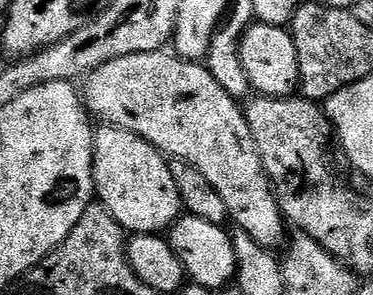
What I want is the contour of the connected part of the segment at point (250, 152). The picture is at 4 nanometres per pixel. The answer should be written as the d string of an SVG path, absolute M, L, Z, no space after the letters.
M167 50L150 53L134 53L126 57L118 57L114 61L106 61L101 67L88 72L82 83L82 98L85 107L97 120L105 124L121 127L154 145L172 159L190 161L218 189L222 201L226 201L228 213L236 227L254 237L258 245L269 249L284 239L286 220L276 200L276 191L272 187L270 177L262 165L262 157L258 153L258 145L254 141L254 133L244 116L245 108L239 107L237 96L231 95L214 77L210 77L207 66L203 62L181 59Z

